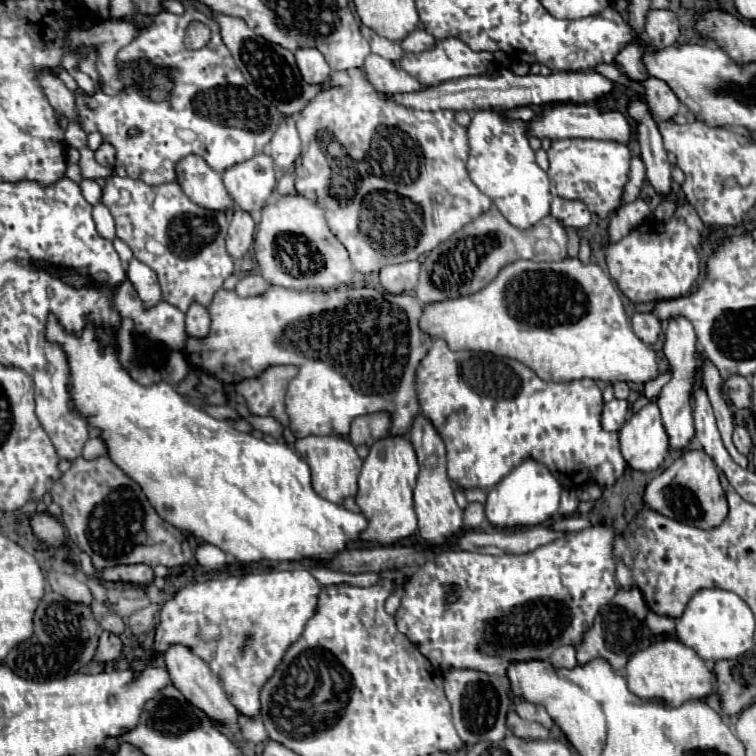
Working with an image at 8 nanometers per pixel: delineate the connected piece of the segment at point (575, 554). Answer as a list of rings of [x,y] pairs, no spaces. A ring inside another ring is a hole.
[[[594,524],[588,526],[580,532],[572,532],[572,534],[564,534],[532,552],[526,554],[518,554],[518,556],[490,556],[490,554],[476,554],[476,552],[442,552],[438,556],[434,556],[432,560],[428,560],[426,564],[418,566],[406,580],[404,584],[404,592],[400,598],[400,608],[394,616],[396,620],[396,628],[432,662],[434,668],[446,672],[448,668],[466,668],[466,670],[480,670],[486,674],[496,674],[506,678],[508,668],[516,662],[530,662],[530,660],[542,660],[546,662],[552,656],[552,650],[556,650],[556,646],[576,646],[584,640],[584,634],[592,628],[592,622],[600,610],[600,606],[606,606],[618,590],[616,584],[616,556],[614,556],[614,542],[616,542],[616,532],[612,526],[608,524]]]

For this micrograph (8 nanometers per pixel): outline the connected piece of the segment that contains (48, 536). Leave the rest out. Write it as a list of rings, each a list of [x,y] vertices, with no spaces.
[[[34,514],[32,530],[42,540],[42,546],[60,546],[64,542],[64,528],[50,514]]]

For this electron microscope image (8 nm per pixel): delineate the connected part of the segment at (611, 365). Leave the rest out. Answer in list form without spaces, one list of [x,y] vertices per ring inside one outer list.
[[[578,258],[508,264],[484,290],[424,306],[420,328],[446,340],[450,350],[478,350],[514,358],[544,380],[590,378],[608,384],[648,384],[658,376],[656,352],[632,332],[610,276],[598,264],[584,264]]]

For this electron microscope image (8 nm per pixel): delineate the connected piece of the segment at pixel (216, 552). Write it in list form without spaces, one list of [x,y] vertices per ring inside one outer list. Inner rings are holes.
[[[212,544],[198,546],[195,551],[195,559],[197,564],[204,570],[218,570],[228,562],[228,556],[220,548],[216,548]]]

